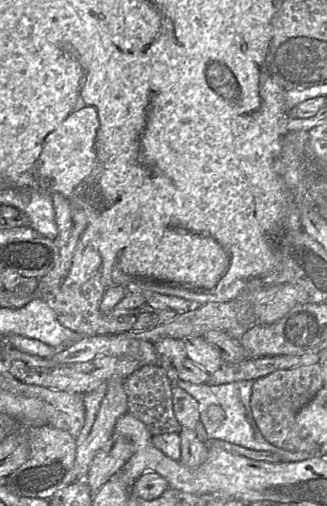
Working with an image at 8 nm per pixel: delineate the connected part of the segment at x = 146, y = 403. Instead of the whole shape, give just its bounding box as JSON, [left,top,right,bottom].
[124,364,179,435]

